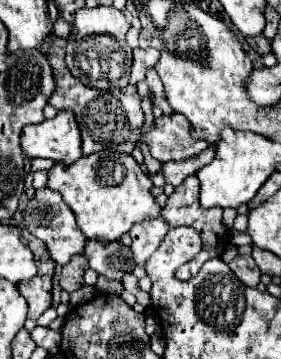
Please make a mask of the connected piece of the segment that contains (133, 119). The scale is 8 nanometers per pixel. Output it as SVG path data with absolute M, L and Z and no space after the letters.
M54 37L52 41L52 51L48 55L50 65L54 69L54 79L56 79L56 91L50 97L52 107L66 107L76 115L78 127L82 131L82 151L84 155L98 153L98 151L120 151L120 153L132 153L134 147L140 141L142 135L142 125L144 125L144 111L140 107L142 97L138 95L136 87L128 85L124 89L110 89L110 91L100 91L100 89L88 89L86 85L80 85L76 77L68 73L68 67L64 63L66 55L66 41L60 37Z

